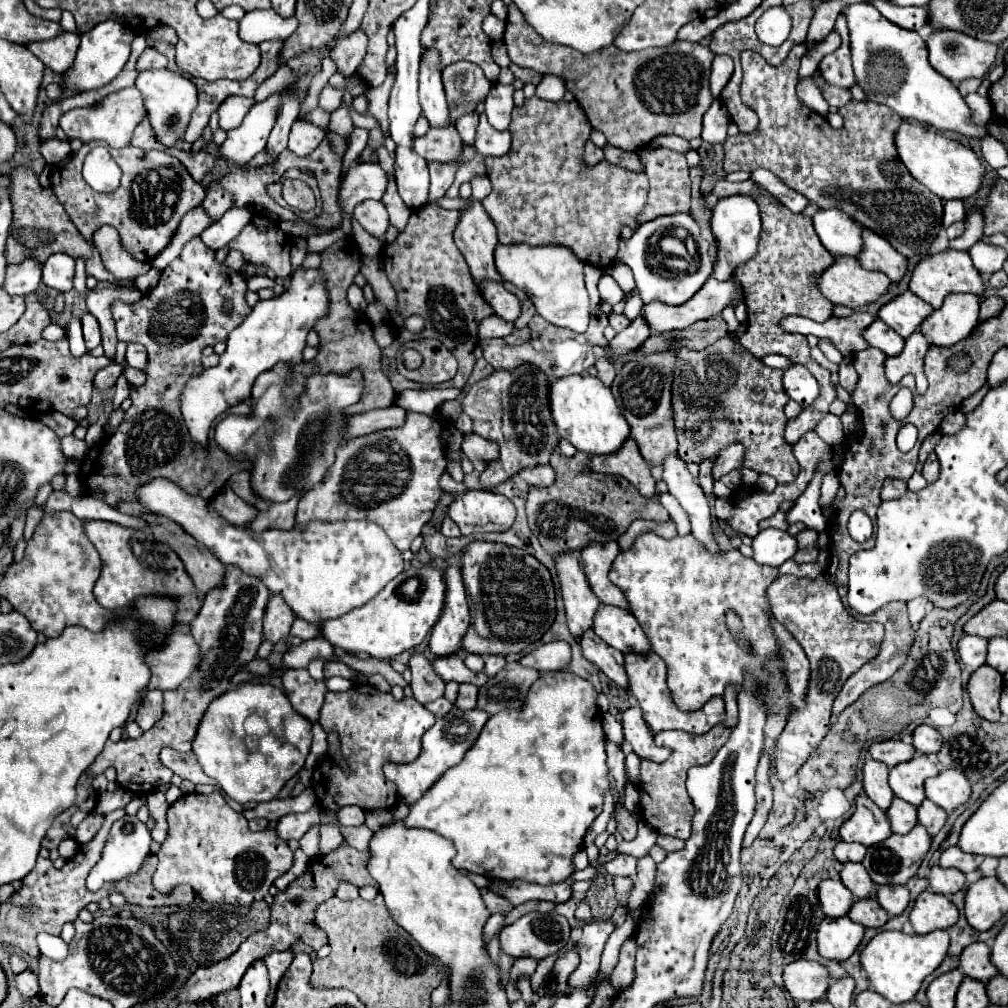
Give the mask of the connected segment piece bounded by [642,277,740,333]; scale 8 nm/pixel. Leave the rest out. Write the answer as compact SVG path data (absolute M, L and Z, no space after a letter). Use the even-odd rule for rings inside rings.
M710 277L702 285L702 289L684 305L672 307L662 301L652 301L650 305L642 309L642 315L646 323L650 325L652 333L664 333L670 329L686 329L700 319L708 319L722 313L722 309L728 307L738 293L740 289L734 279L716 281L714 277Z

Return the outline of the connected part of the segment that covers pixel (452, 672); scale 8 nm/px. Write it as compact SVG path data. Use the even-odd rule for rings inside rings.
M460 655L456 657L436 657L432 661L434 671L444 679L444 681L456 681L456 683L472 683L476 687L484 685L488 681L486 673L472 673Z

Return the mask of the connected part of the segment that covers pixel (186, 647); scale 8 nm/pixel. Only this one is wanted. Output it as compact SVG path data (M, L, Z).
M186 627L176 629L158 651L152 651L146 657L146 663L152 671L148 689L176 689L192 673L196 673L200 661L204 661L204 657L190 631Z

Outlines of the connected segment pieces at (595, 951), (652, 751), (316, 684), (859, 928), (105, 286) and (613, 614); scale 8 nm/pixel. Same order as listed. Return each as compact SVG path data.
M610 921L590 923L582 929L582 937L576 945L576 951L580 955L580 965L568 977L568 985L572 989L588 989L588 985L594 981L600 967L600 955L604 943L612 931L614 931L614 923Z
M630 707L622 713L622 727L624 727L624 739L632 745L632 751L640 759L650 759L656 763L662 763L670 757L668 747L656 747L652 741L652 733L642 717L642 711L638 707Z
M280 669L280 679L292 707L310 721L316 721L328 691L326 683L312 679L306 669Z
M824 917L818 927L818 953L826 959L848 959L864 937L864 925L854 923L850 917Z
M98 283L96 289L88 291L86 295L86 307L88 311L98 319L100 331L102 331L102 347L104 355L112 359L116 355L116 331L110 317L110 303L112 299L124 299L124 301L138 301L142 293L136 287L124 287L114 283Z
M602 603L594 617L594 633L622 653L650 651L650 643L642 627L638 625L636 617L628 609Z

